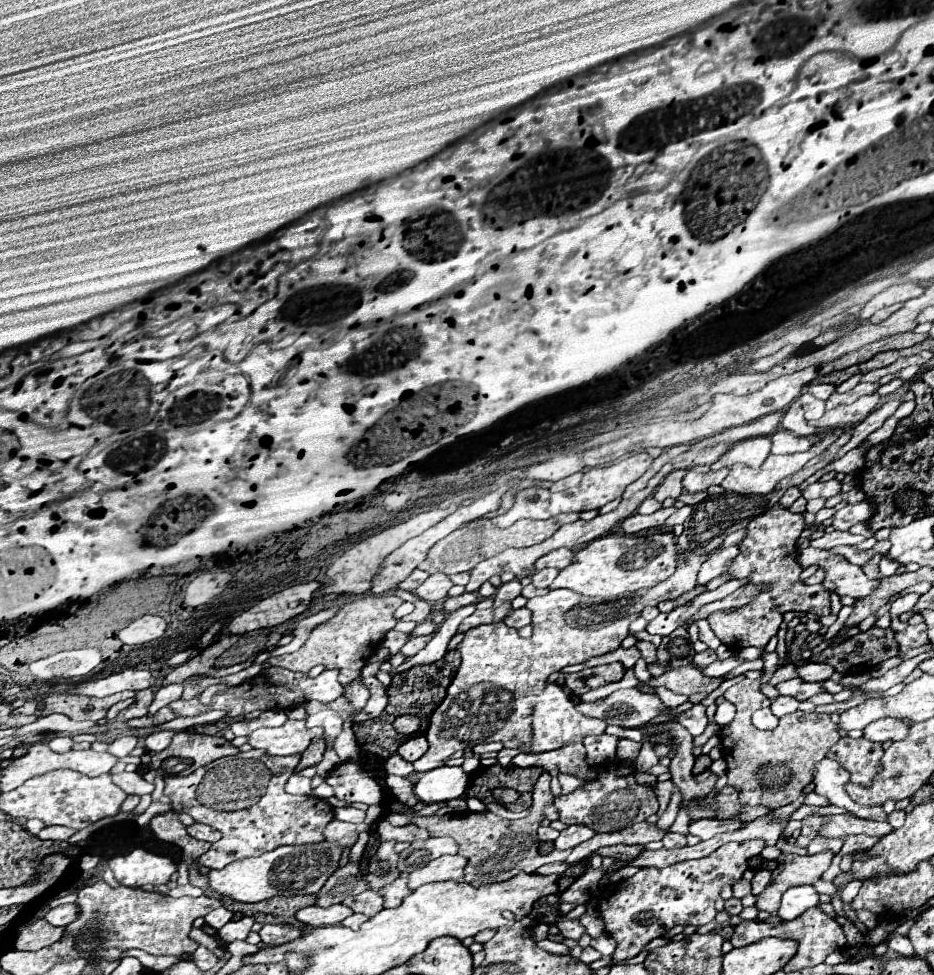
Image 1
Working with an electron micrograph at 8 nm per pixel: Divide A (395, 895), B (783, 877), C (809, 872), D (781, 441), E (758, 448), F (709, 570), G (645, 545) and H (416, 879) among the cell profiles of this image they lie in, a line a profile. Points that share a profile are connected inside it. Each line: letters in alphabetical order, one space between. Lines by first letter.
A
B C
D
E
F
G
H

